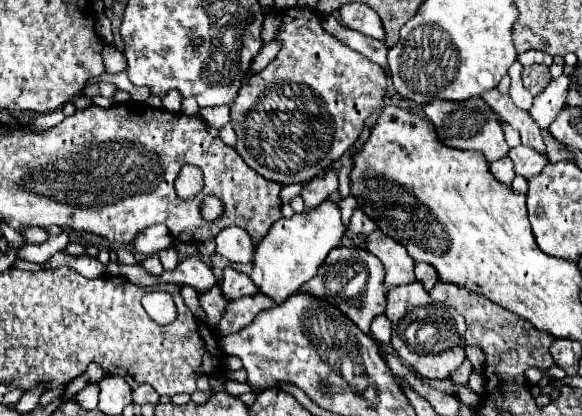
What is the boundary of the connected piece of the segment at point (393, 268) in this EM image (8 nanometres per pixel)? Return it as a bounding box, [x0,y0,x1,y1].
[366,229,414,291]

